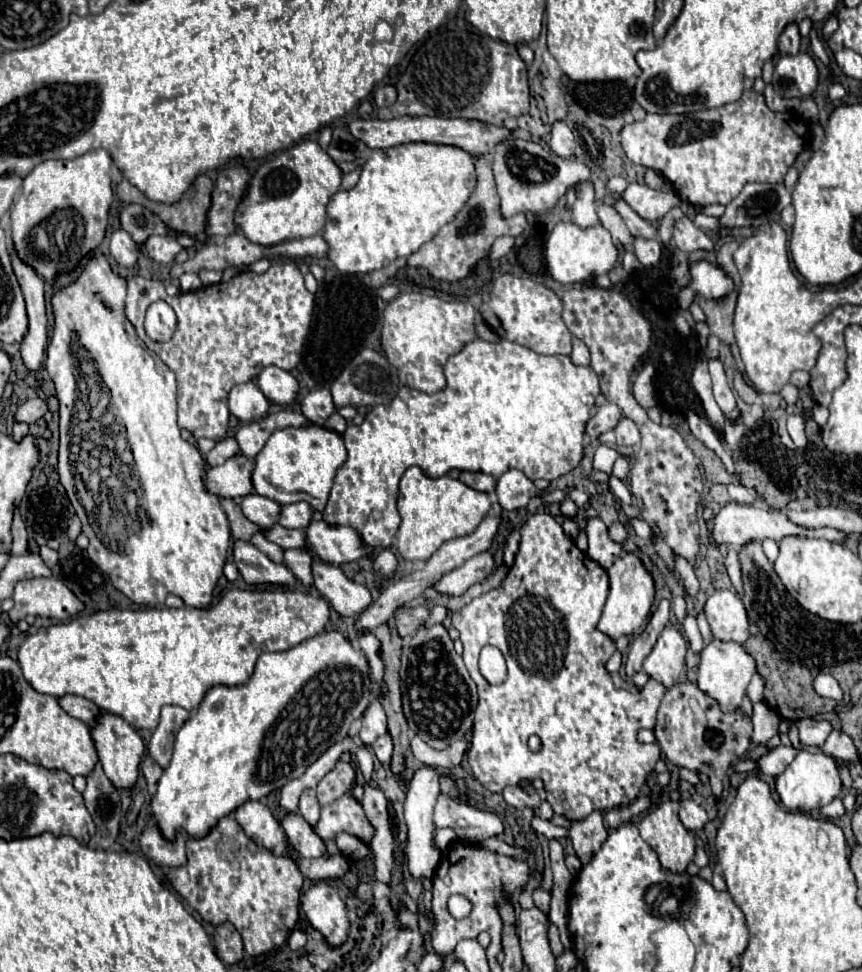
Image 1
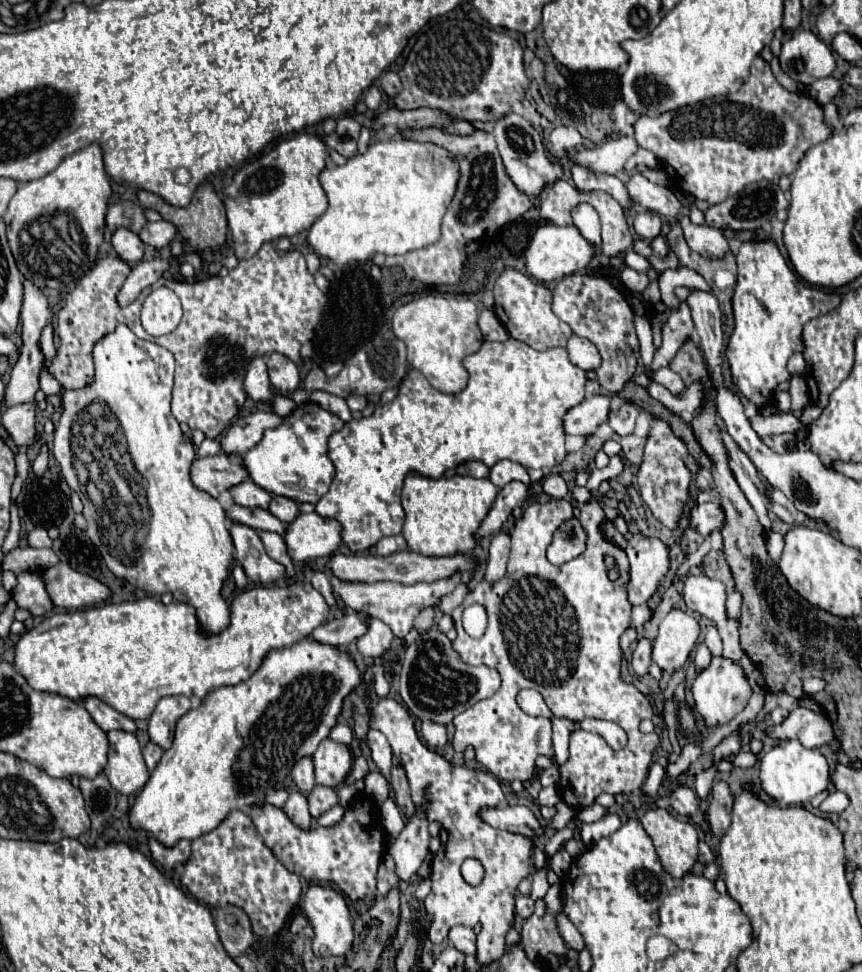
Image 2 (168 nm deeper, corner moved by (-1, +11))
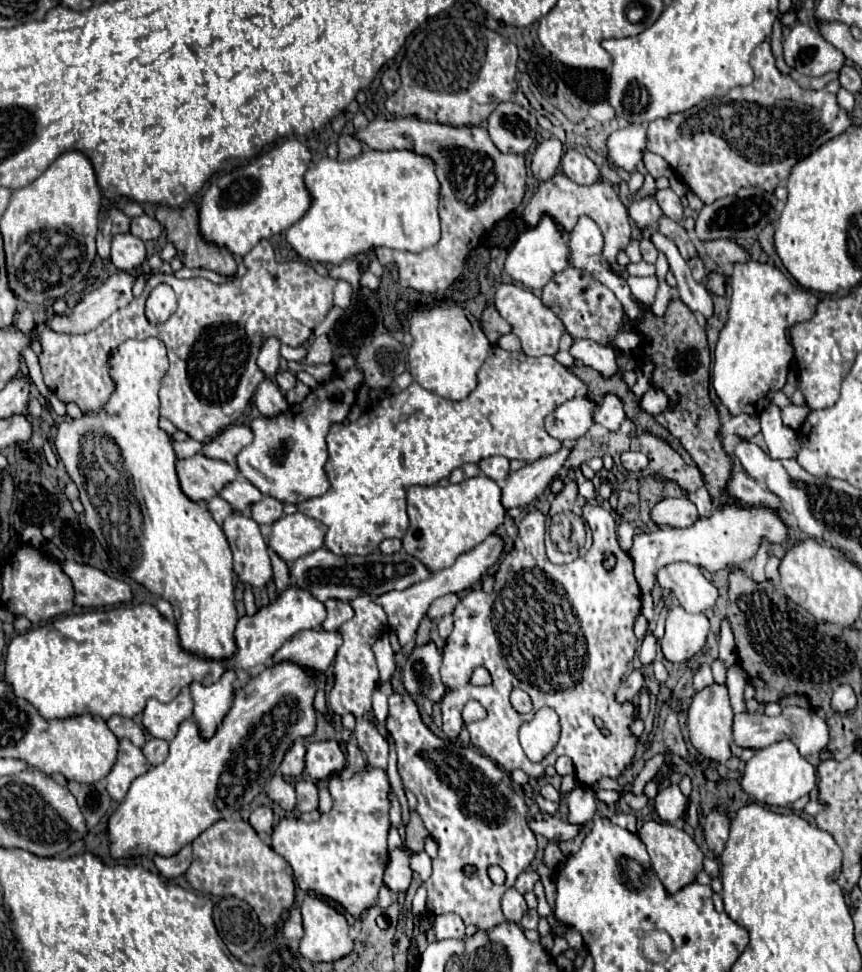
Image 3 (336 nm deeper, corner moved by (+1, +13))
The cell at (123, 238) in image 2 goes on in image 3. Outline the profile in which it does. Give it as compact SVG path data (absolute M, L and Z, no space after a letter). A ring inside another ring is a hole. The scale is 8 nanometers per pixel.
M117 234L111 240L111 262L125 272L139 268L145 262L145 244L133 234Z

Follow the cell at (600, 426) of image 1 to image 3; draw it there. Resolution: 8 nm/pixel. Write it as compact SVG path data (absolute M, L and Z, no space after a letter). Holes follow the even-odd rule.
M585 396L563 402L545 418L547 434L561 442L581 438L593 426L593 416L591 416L593 406L595 404Z

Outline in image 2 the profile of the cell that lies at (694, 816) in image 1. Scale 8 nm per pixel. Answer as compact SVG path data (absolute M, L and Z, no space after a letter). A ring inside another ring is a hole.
M675 786L671 794L671 808L679 816L691 816L699 810L699 798L697 794L687 786Z

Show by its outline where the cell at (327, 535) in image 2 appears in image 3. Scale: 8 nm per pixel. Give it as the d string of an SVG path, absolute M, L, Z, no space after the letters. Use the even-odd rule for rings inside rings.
M295 512L291 516L281 516L271 526L269 548L287 564L295 562L297 558L319 550L323 546L325 526L321 522Z

